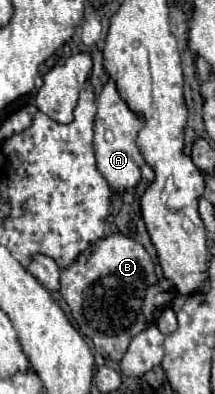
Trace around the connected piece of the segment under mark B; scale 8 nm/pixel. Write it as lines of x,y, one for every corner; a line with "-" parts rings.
112,234
108,238
102,238
96,244
92,244
84,254
80,254
78,260
60,274
60,286
62,286
60,292
66,304
70,306
72,318
76,320
80,332
92,340
98,354
116,362
122,360
130,340
142,330
146,330
150,324
154,324
158,308
166,306
172,300
168,292
160,290
154,274
154,262
144,250
144,246
122,234

